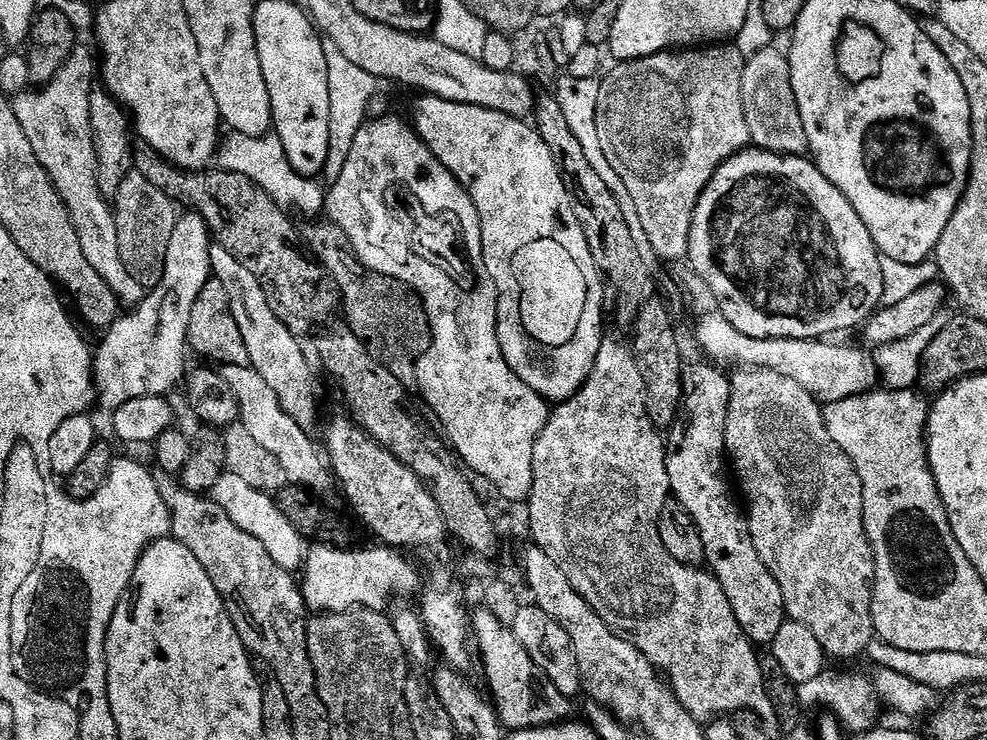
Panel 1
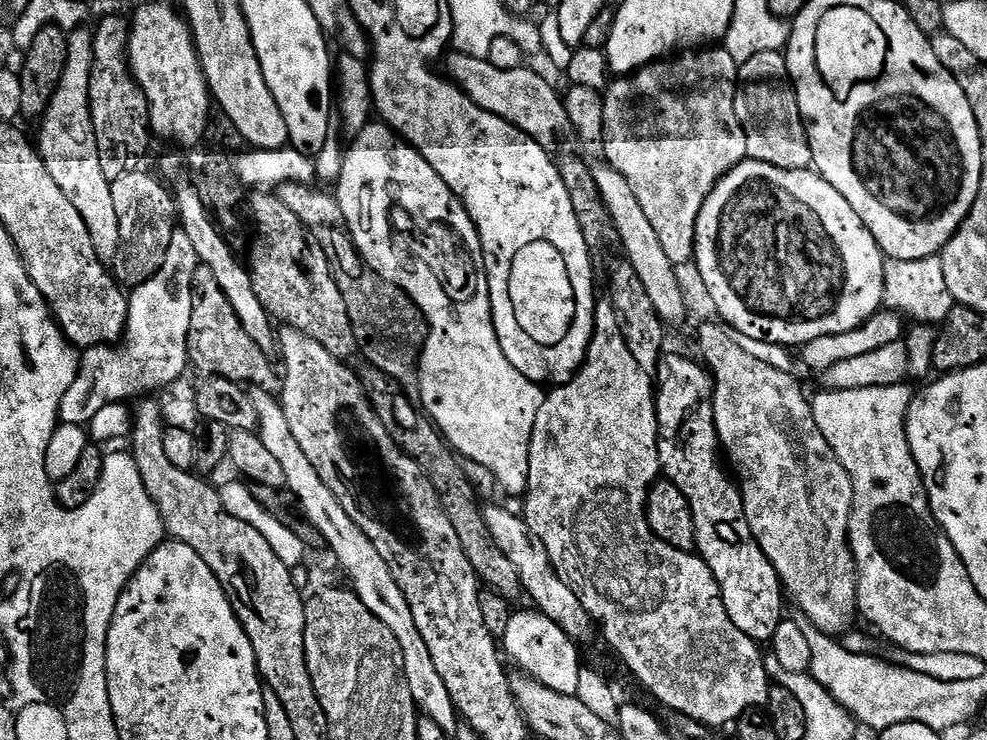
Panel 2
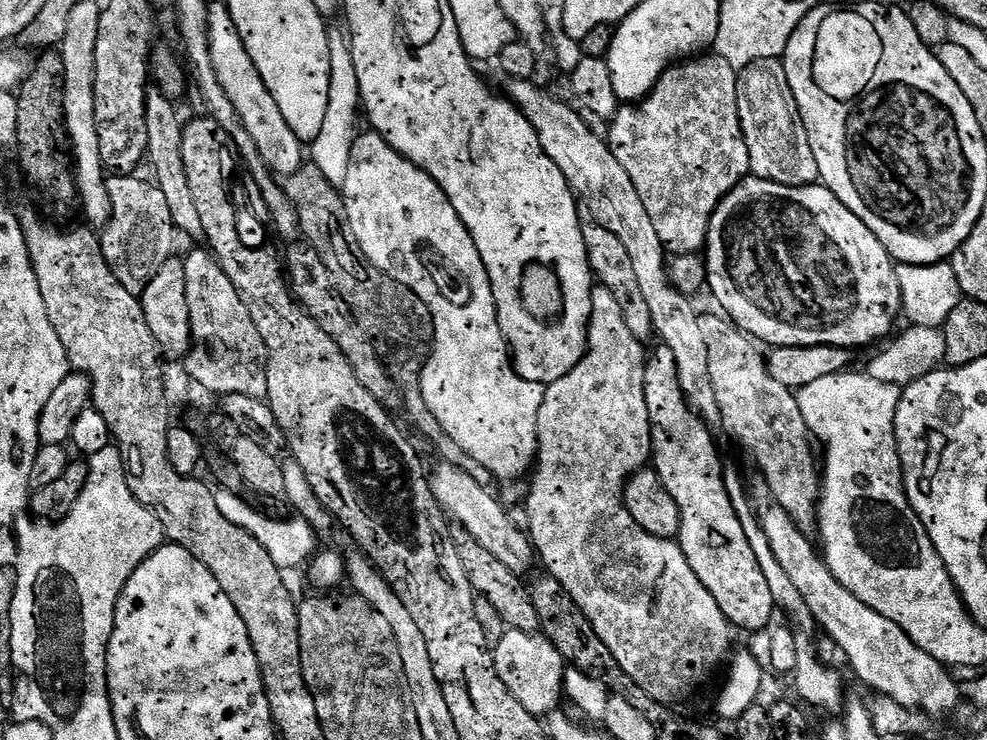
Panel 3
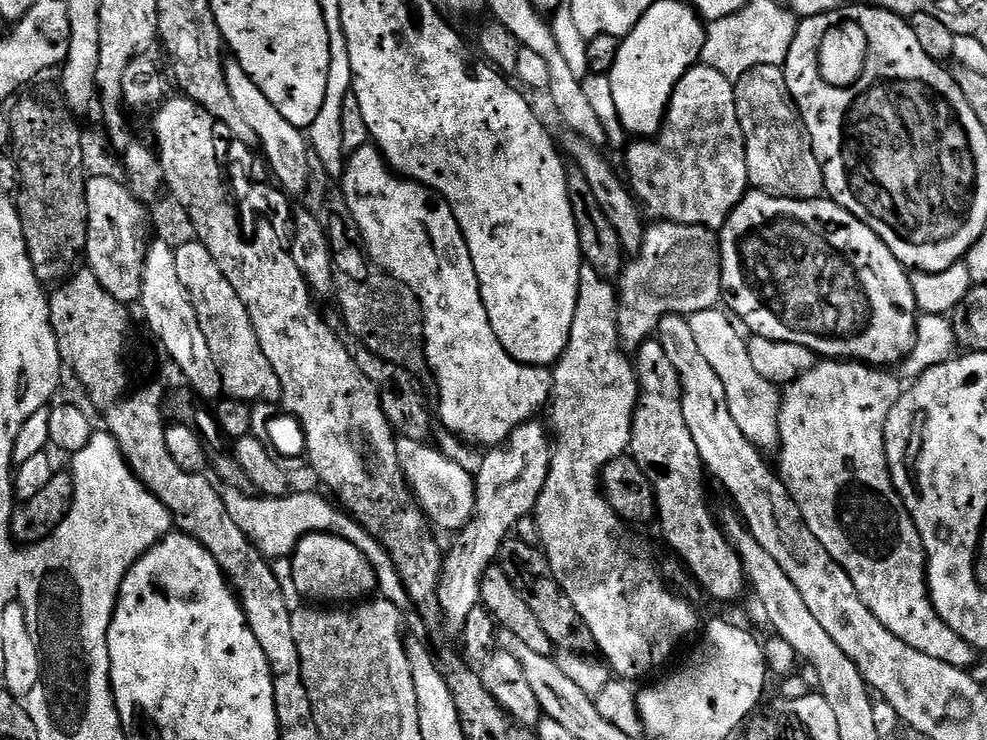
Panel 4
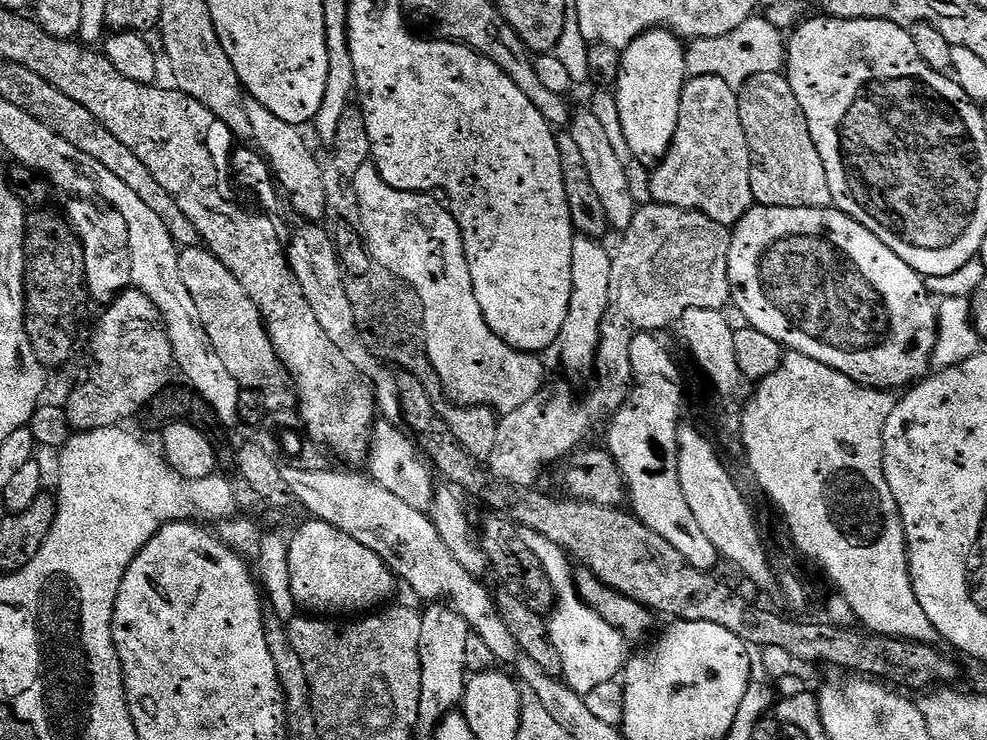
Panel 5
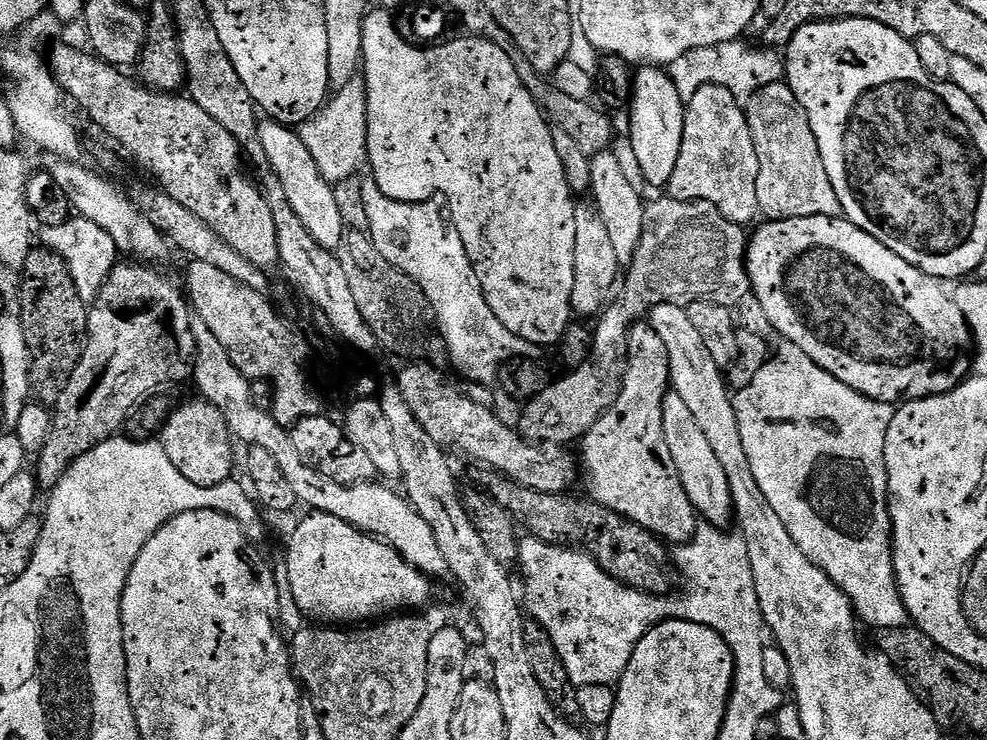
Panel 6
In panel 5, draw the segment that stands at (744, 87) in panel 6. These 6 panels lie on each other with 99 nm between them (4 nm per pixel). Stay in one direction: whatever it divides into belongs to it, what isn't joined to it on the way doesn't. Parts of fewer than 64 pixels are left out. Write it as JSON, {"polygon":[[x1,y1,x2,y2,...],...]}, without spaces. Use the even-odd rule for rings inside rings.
{"polygon":[[753,15,751,20,742,22,738,30,732,30,730,34,722,34,718,38,702,38,691,41,687,45,684,57,688,67,689,77,693,76,717,76,722,78,731,88,741,89,750,78,758,74,783,73,786,68,786,36,783,31,776,29,763,15]]}

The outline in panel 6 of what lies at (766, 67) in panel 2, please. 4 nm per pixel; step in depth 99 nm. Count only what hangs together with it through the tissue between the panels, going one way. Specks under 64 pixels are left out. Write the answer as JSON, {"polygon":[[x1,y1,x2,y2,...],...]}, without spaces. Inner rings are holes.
{"polygon":[[787,82,762,86,762,90,746,101,746,115,754,138,754,150,758,150,759,215,764,216,765,221,839,217,838,194,834,194,834,186,830,186,830,174,826,174,818,138,814,138,810,118,806,118,806,110,802,110,802,102,798,102,792,87]]}

